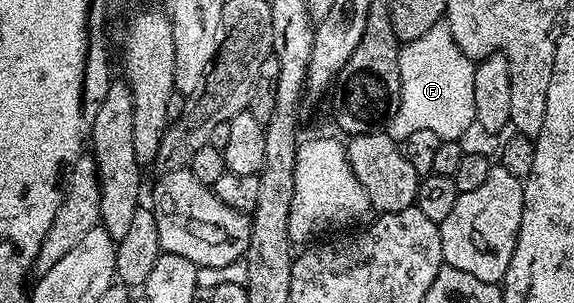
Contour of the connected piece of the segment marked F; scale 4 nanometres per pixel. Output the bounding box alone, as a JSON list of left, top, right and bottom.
[385,23,476,142]

